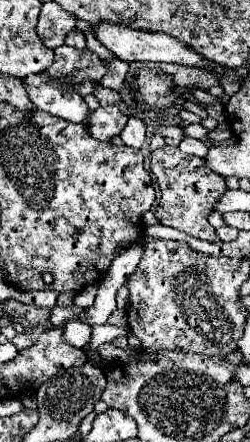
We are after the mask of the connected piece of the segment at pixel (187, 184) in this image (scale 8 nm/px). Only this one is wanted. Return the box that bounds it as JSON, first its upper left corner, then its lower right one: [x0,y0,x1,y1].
[150,145,226,243]

